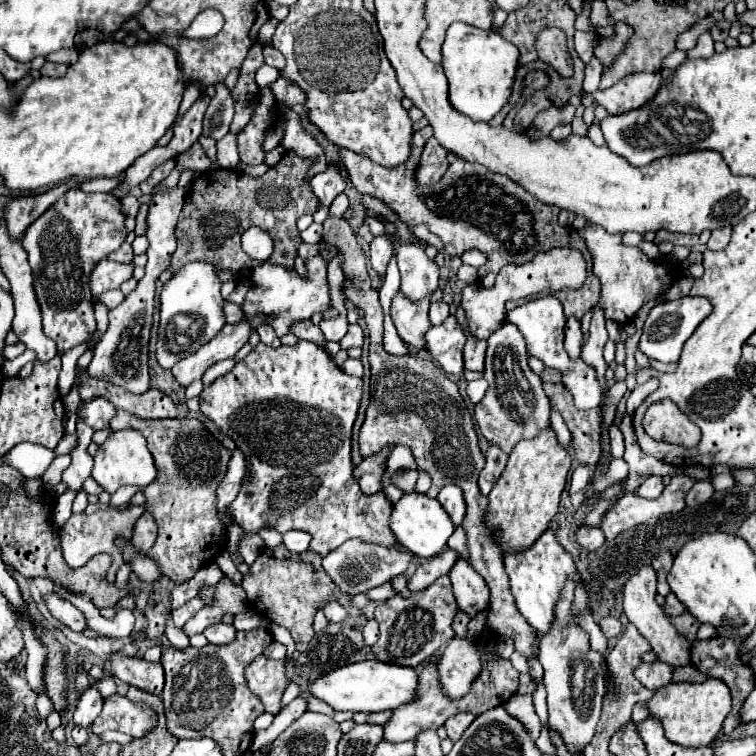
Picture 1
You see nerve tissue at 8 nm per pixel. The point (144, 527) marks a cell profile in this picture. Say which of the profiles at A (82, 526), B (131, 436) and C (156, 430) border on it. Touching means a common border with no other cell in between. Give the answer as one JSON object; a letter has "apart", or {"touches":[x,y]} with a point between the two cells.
{"A":{"touches":[134,526]},"B":"apart","C":{"touches":[157,529]}}

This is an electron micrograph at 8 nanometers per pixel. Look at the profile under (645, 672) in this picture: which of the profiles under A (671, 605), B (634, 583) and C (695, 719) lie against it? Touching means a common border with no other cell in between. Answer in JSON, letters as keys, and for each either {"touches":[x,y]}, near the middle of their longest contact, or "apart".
{"A":"apart","B":{"touches":[666,663]},"C":{"touches":[664,686]}}

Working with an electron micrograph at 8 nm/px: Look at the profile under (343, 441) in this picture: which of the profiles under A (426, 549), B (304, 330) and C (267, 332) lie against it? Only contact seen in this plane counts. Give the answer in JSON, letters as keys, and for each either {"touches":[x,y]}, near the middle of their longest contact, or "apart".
{"A":{"touches":[391,529]},"B":{"touches":[312,342]},"C":{"touches":[270,345]}}

